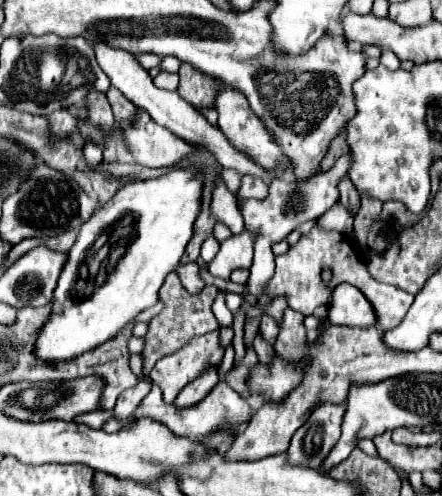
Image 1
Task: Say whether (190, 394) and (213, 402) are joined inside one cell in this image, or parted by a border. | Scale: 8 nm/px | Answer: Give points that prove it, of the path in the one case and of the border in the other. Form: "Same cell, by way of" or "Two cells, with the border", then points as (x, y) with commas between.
Two cells, with the border (173, 404), (179, 410), (189, 409), (189, 406), (194, 406), (197, 402), (202, 401), (205, 394), (208, 394), (209, 390), (212, 390), (220, 380)

